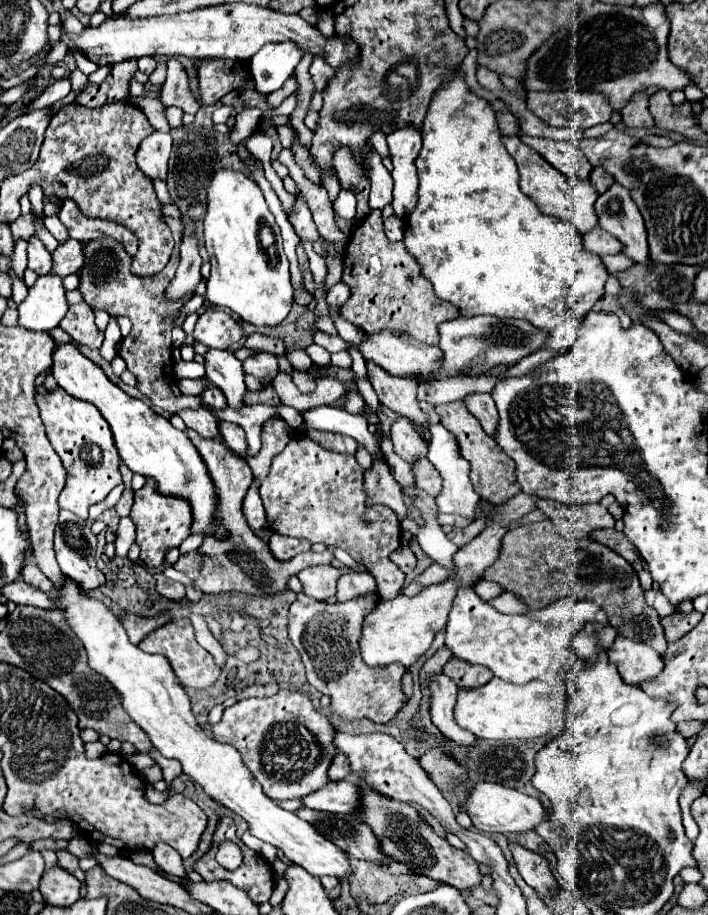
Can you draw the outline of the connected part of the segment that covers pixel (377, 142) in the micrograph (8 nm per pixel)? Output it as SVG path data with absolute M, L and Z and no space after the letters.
M373 133L373 137L369 137L369 145L371 145L373 149L377 149L381 157L387 157L387 155L389 155L389 149L387 149L385 135L383 135L383 133Z

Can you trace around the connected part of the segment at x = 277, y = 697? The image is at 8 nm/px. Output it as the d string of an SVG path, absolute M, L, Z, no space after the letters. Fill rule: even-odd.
M281 689L273 697L237 701L235 705L227 707L223 711L221 721L211 725L209 729L211 729L211 735L213 735L215 741L233 745L241 753L241 757L245 761L245 767L253 773L253 777L257 777L257 781L263 787L263 793L267 797L275 799L275 801L301 799L301 797L321 789L329 781L327 779L327 769L331 765L333 755L337 753L337 749L331 743L333 727L329 725L325 715L321 715L319 711L313 709L311 699L303 693L299 693L299 691Z

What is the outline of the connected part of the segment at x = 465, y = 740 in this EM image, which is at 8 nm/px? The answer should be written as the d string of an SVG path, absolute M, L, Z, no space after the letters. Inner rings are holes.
M435 673L427 679L427 687L429 687L429 713L431 713L431 721L433 725L451 741L459 743L459 745L473 745L475 735L461 729L455 719L453 719L453 707L455 707L455 699L457 699L457 685L453 685L451 677L445 677L445 673Z

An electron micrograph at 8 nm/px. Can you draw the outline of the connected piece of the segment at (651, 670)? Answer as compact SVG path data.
M623 635L615 639L607 655L609 661L617 665L621 679L629 685L641 685L643 681L651 681L665 669L665 663L657 651L653 651L645 643L631 641Z

